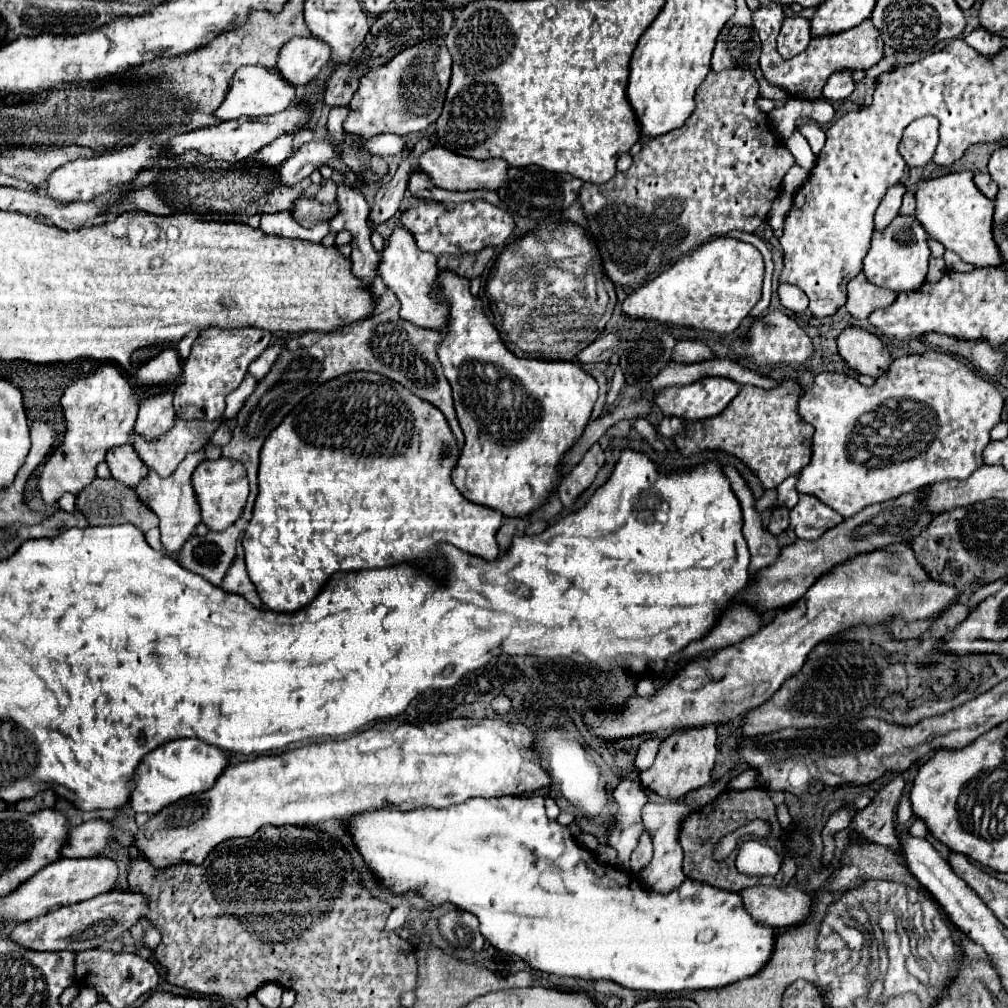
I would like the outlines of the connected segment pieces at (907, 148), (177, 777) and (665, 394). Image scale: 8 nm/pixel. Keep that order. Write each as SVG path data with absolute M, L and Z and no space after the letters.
M922 117L910 123L900 141L900 155L908 167L924 167L932 161L938 143L938 121Z
M178 739L170 741L166 745L160 745L158 749L150 751L132 777L132 795L130 795L130 807L136 813L150 813L156 815L162 807L202 791L208 791L216 777L224 771L228 765L228 753L222 749L208 745L200 739Z
M704 377L688 387L666 387L656 393L654 403L664 415L702 421L720 415L738 395L740 385L726 377Z

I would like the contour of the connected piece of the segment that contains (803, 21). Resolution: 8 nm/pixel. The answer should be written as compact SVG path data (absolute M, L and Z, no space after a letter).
M786 17L778 35L778 53L782 57L794 57L802 53L812 39L810 19L806 17Z

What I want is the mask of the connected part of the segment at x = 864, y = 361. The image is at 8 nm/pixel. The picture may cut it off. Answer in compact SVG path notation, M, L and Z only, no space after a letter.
M848 327L838 337L838 353L858 373L880 377L888 365L890 365L890 351L878 339L874 333L860 329L860 327Z

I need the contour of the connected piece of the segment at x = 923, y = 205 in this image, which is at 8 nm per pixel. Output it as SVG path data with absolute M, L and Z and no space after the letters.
M960 171L934 179L930 177L918 179L914 189L916 197L914 217L922 223L928 237L940 241L944 249L954 251L962 261L974 267L1000 267L1002 259L992 239L994 201L978 191L972 177L974 177L972 171Z

